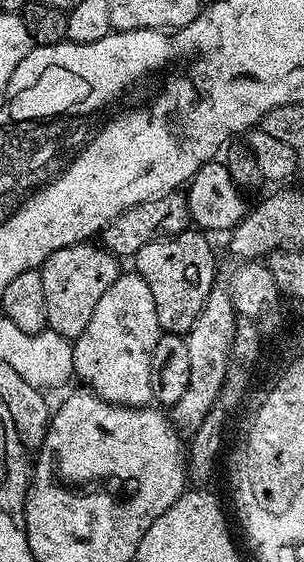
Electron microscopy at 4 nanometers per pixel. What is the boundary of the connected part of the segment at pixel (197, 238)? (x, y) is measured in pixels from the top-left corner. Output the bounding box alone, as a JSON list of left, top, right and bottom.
[133,230,217,334]

